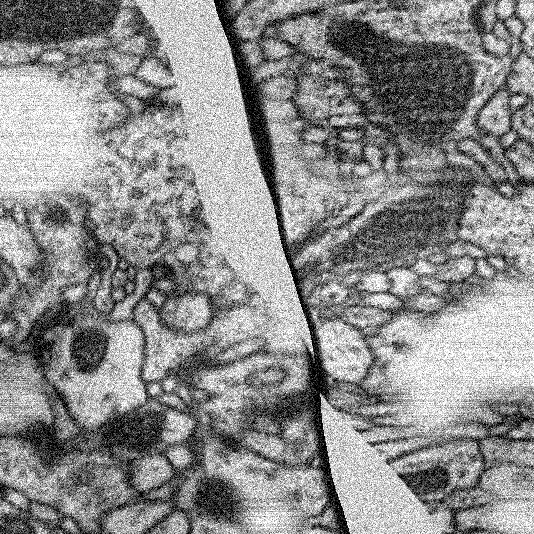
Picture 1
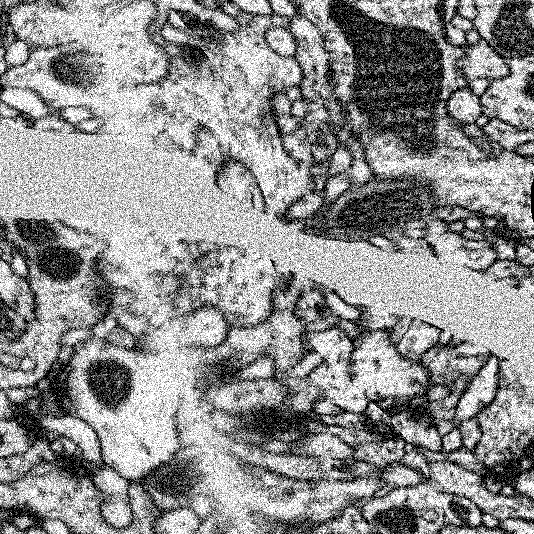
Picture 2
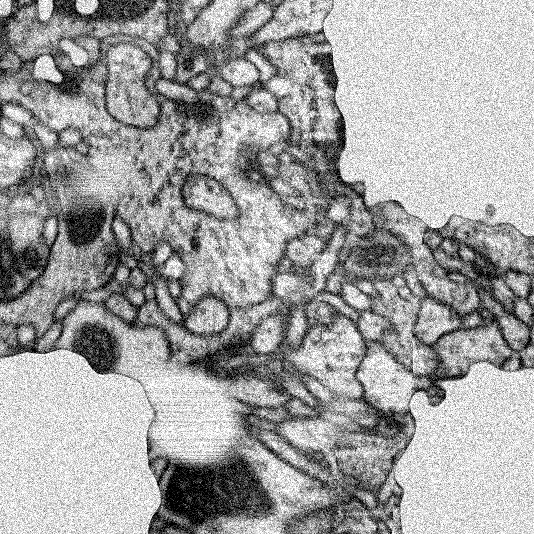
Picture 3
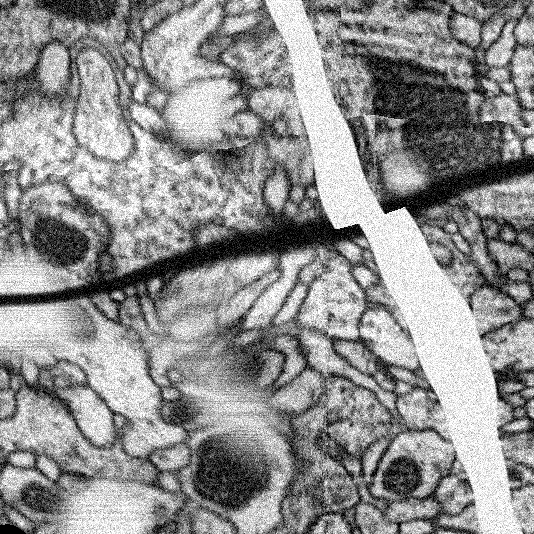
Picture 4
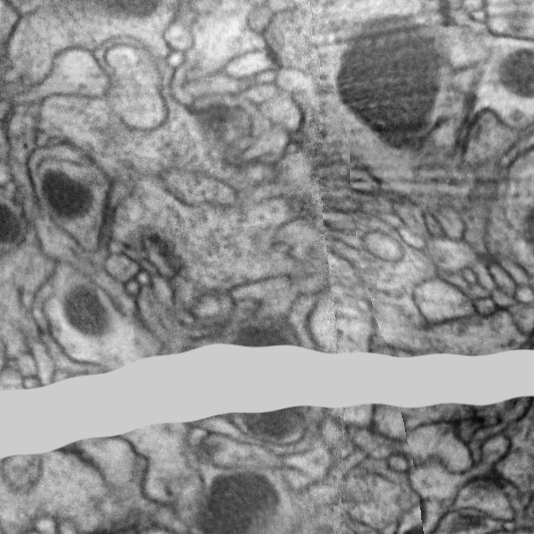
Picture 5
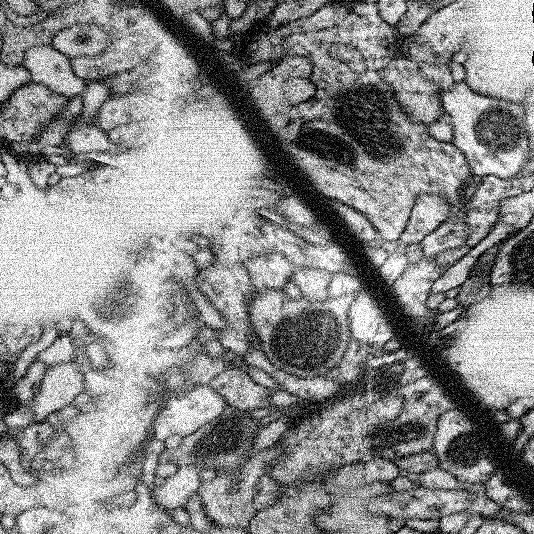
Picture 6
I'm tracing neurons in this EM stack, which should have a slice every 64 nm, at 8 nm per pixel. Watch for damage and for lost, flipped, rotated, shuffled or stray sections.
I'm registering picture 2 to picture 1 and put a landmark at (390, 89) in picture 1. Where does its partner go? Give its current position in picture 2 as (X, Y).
(374, 71)

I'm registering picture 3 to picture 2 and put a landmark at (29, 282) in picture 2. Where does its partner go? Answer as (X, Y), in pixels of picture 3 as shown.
(56, 241)

